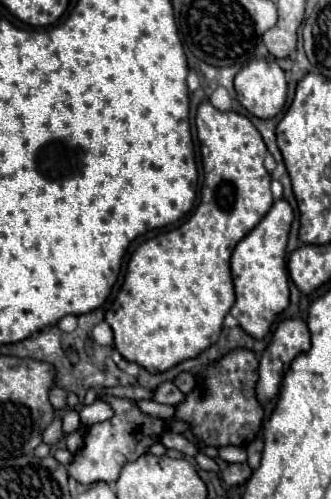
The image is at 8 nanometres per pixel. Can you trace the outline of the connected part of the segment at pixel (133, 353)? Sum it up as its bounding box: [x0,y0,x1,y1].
[105,100,273,374]

